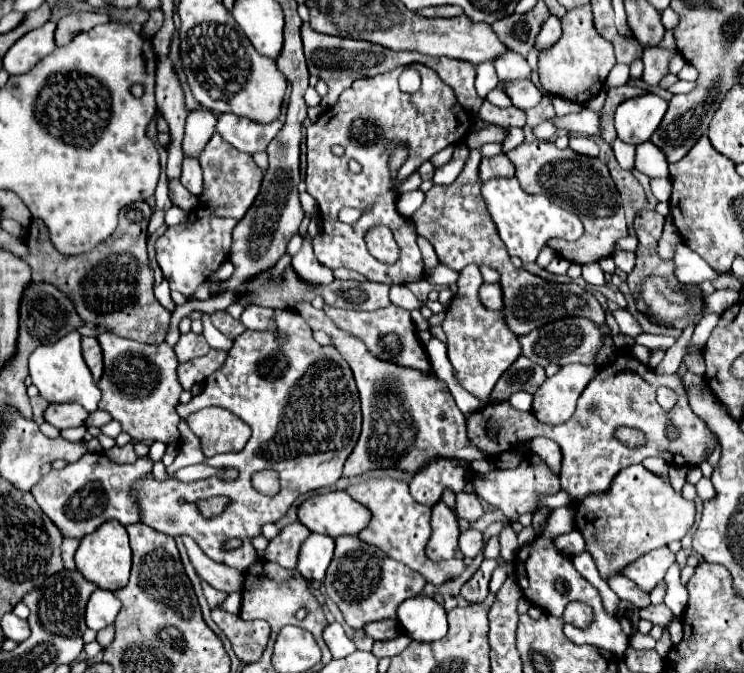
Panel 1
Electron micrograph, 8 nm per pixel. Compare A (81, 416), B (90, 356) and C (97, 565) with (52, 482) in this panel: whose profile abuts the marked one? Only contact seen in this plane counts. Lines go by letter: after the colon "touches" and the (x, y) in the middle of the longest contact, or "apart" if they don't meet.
A: apart
B: apart
C: touches (102, 524)

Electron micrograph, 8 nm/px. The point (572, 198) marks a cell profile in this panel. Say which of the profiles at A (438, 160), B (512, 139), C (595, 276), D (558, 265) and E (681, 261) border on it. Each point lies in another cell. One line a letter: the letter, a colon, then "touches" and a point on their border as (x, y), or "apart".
A: apart
B: touches (515, 148)
C: touches (590, 262)
D: touches (564, 258)
E: apart

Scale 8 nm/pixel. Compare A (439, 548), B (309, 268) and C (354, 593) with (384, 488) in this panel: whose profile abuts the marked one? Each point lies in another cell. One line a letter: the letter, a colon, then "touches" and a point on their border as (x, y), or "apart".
A: touches (428, 541)
B: apart
C: touches (393, 557)

